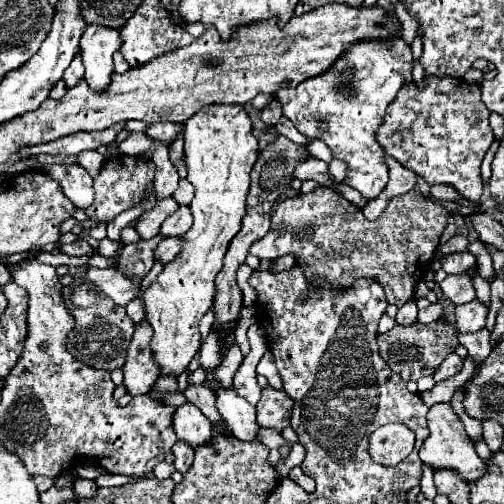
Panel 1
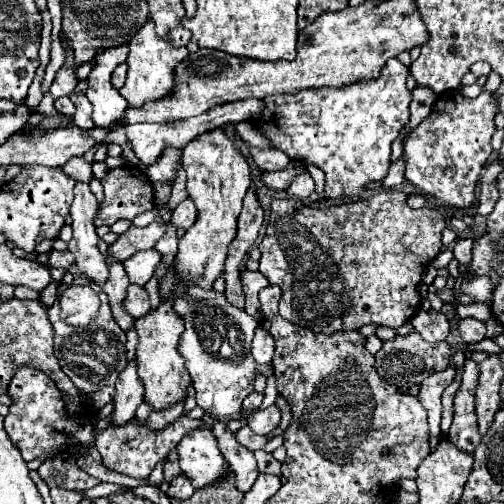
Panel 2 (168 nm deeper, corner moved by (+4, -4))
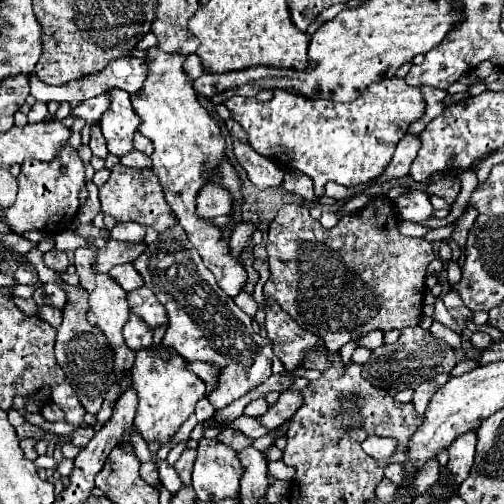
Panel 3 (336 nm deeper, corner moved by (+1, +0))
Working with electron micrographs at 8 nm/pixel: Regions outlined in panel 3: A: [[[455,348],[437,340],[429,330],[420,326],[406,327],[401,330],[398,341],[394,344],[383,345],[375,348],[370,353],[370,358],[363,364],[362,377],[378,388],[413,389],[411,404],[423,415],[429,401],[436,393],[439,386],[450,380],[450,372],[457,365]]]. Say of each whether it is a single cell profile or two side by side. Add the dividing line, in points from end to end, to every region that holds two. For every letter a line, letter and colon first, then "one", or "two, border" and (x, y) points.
A: two, border (448, 373), (440, 372), (413, 389)

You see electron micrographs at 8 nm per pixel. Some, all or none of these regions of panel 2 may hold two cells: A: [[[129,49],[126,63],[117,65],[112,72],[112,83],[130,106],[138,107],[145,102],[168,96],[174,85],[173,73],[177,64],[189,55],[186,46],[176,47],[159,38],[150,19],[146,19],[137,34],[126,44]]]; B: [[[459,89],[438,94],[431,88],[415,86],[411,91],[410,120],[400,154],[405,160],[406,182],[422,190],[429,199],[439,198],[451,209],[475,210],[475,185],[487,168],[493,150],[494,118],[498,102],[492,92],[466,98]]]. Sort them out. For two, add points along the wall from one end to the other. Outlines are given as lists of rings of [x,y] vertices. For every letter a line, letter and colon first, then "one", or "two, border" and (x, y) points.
A: two, border (126, 62), (125, 79), (119, 90)
B: two, border (437, 95), (430, 111), (416, 126), (407, 128)

